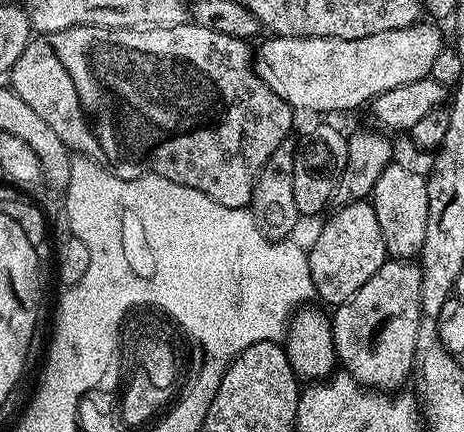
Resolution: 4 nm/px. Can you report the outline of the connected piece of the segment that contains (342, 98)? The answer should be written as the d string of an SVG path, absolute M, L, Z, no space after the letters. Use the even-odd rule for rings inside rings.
M431 21L405 29L389 29L389 33L373 33L373 37L360 39L334 39L333 37L267 37L258 44L253 55L255 73L269 85L296 112L299 111L351 111L354 107L370 104L381 93L428 78L433 63L445 50L443 35Z

